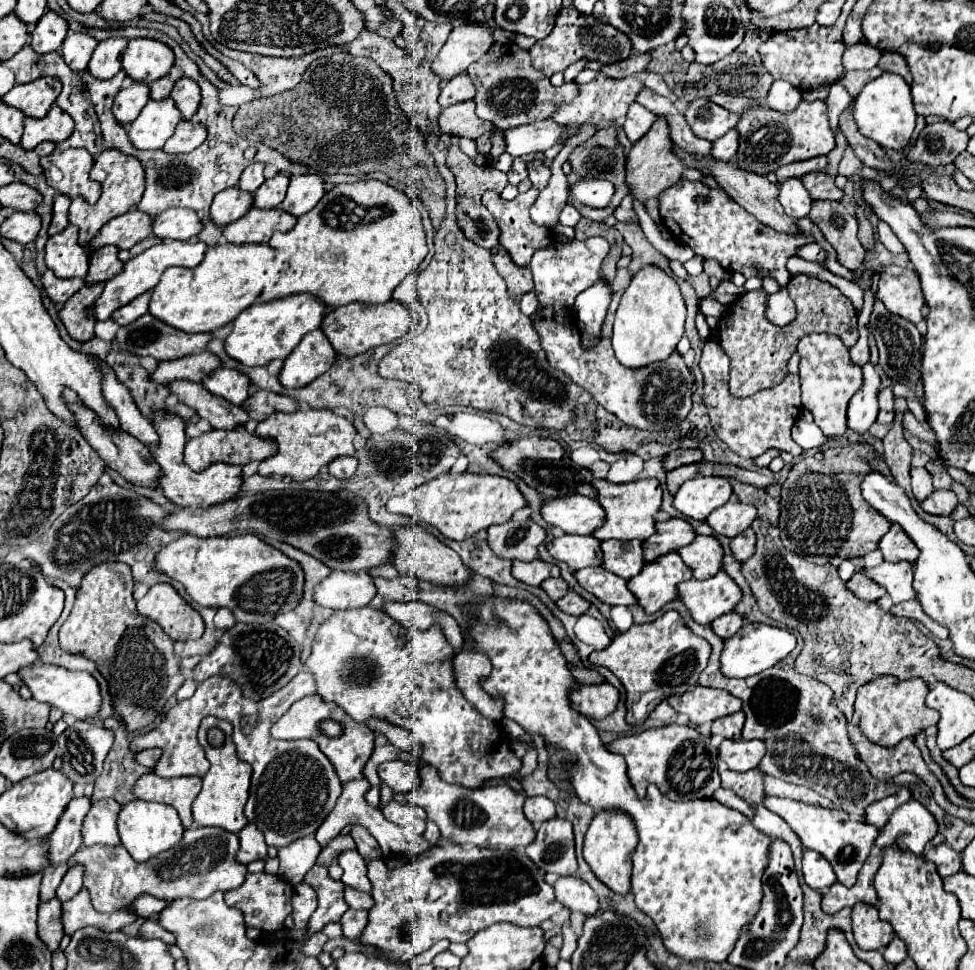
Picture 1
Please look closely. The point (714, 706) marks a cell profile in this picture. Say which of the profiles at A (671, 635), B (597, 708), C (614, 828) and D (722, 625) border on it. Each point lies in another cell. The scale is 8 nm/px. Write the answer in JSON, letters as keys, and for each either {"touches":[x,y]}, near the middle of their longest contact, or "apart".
{"A":{"touches":[683,693]},"B":"apart","C":"apart","D":"apart"}

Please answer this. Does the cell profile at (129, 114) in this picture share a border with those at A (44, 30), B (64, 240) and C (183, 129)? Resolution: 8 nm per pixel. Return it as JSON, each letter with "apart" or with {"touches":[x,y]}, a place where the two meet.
{"A":"apart","B":"apart","C":"apart"}

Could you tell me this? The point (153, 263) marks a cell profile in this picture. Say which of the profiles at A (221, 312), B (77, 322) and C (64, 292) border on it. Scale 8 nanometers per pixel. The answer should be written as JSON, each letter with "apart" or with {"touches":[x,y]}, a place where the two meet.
{"A":{"touches":[180,267]},"B":{"touches":[94,302]},"C":"apart"}

